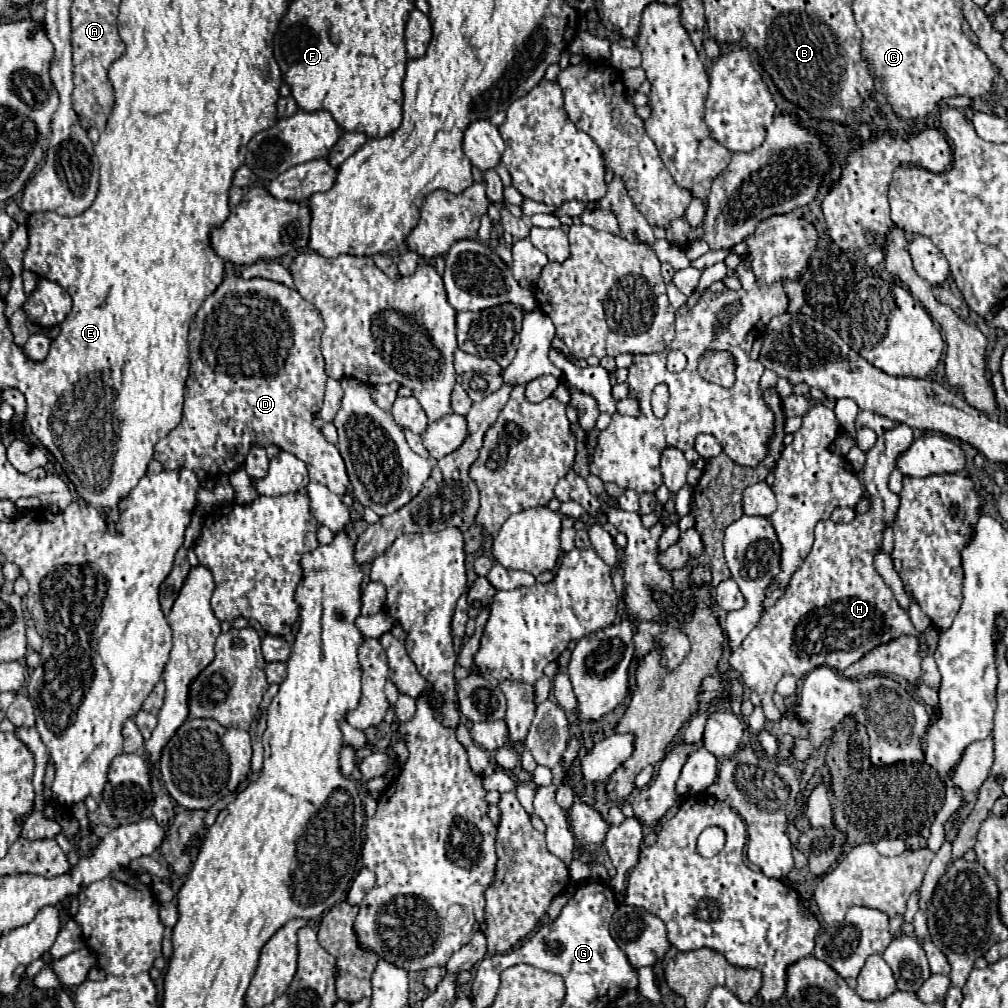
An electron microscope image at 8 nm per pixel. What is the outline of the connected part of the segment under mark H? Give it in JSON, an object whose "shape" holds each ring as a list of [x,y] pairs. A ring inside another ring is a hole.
{"shape":[[[898,425],[896,429],[882,433],[878,437],[876,445],[866,453],[866,465],[862,469],[862,479],[870,495],[870,509],[864,515],[856,515],[854,521],[846,525],[836,525],[830,519],[820,521],[816,525],[816,539],[814,539],[812,551],[808,553],[804,563],[792,573],[792,579],[786,591],[772,607],[764,611],[764,617],[748,633],[742,645],[732,651],[730,667],[741,671],[742,681],[750,681],[750,689],[756,691],[759,697],[762,695],[762,709],[768,721],[782,719],[782,713],[772,703],[774,687],[782,679],[782,675],[792,673],[796,677],[802,677],[822,665],[836,671],[844,671],[848,665],[860,661],[878,645],[890,643],[898,639],[900,635],[912,635],[916,639],[922,637],[922,633],[912,625],[908,611],[898,605],[892,589],[884,583],[884,579],[874,569],[874,555],[878,549],[882,549],[884,529],[894,525],[896,513],[900,507],[900,497],[888,489],[888,477],[892,469],[896,467],[898,457],[912,445],[912,441],[914,441],[914,433],[908,425]]]}

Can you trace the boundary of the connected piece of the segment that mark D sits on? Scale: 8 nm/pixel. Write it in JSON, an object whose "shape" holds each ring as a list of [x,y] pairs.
{"shape":[[[226,275],[190,323],[190,377],[184,393],[184,415],[180,425],[156,443],[154,459],[158,459],[164,469],[188,467],[206,481],[240,469],[252,445],[266,447],[272,443],[304,461],[310,481],[326,485],[336,495],[344,495],[348,475],[340,451],[312,425],[314,415],[322,407],[324,383],[328,379],[320,353],[322,329],[324,323],[318,309],[304,301],[296,289],[268,279]]]}

